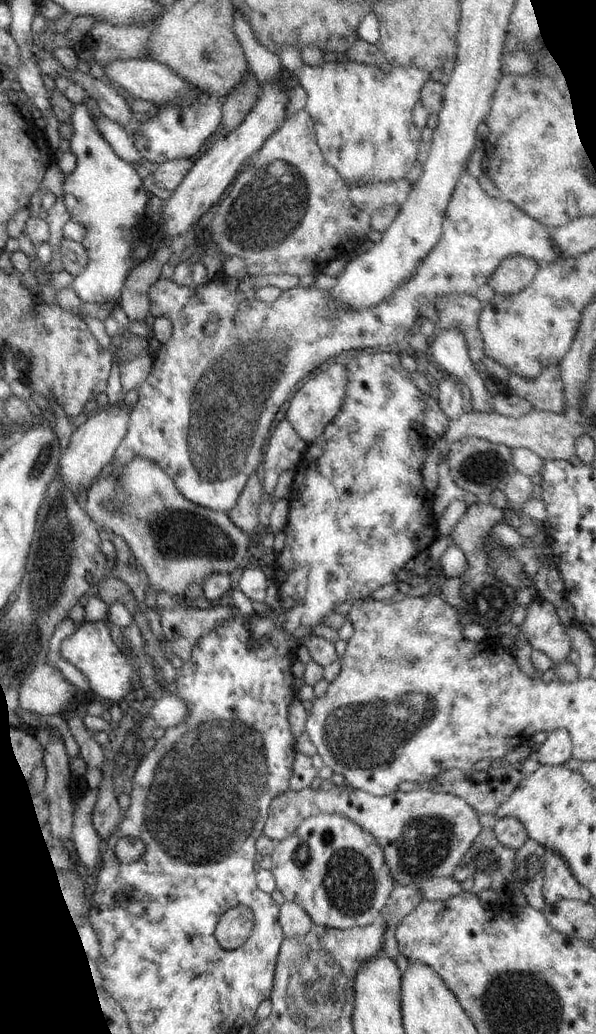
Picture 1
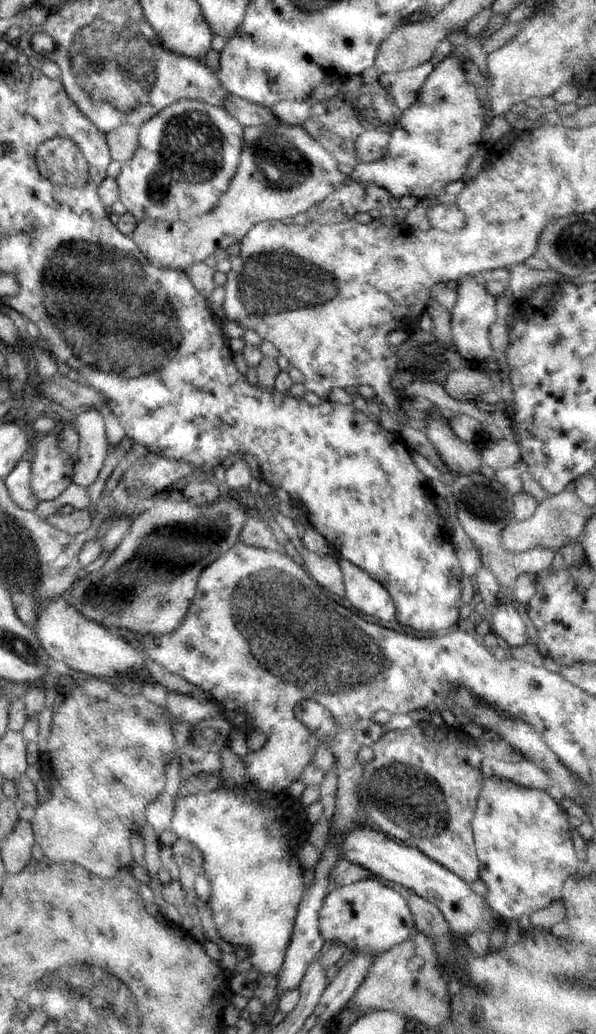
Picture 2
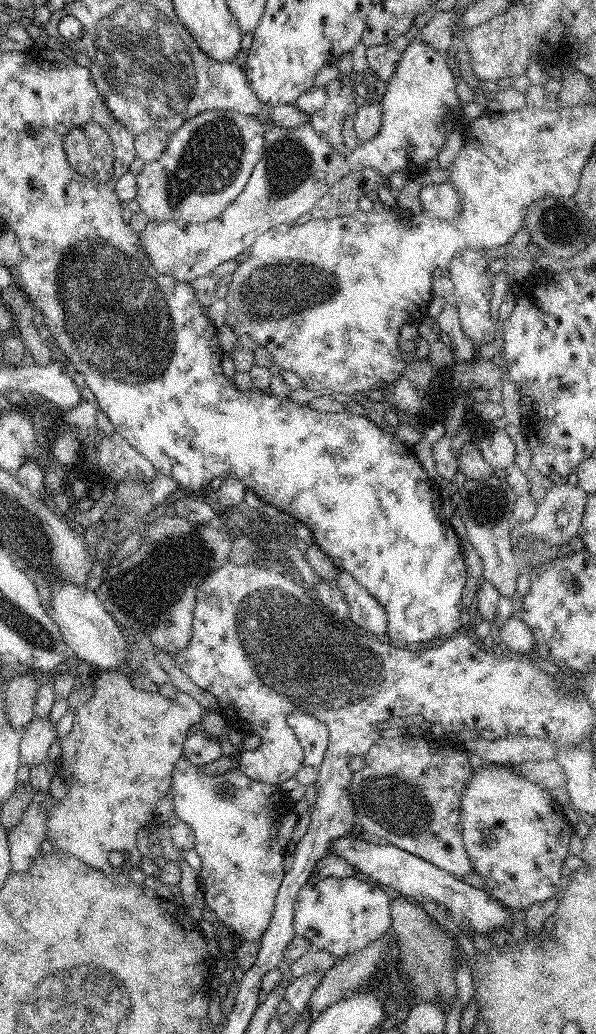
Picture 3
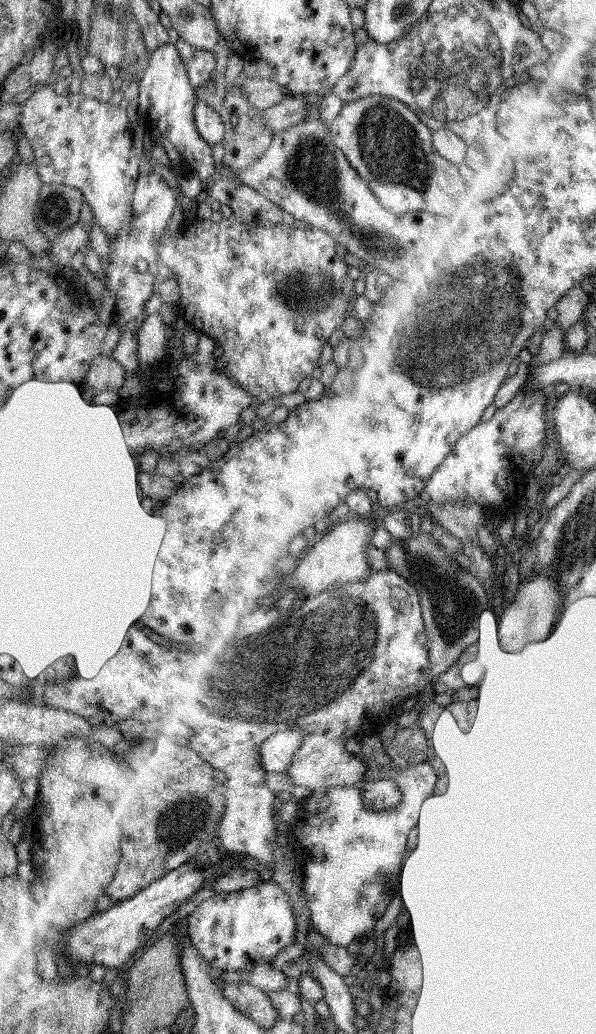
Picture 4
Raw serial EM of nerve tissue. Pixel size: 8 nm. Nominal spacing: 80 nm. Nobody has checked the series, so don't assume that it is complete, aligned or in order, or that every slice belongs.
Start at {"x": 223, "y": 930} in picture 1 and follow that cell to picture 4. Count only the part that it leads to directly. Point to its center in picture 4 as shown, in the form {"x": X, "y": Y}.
{"x": 451, "y": 71}

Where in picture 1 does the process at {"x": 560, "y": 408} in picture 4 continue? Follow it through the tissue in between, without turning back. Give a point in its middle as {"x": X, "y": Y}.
{"x": 44, "y": 690}

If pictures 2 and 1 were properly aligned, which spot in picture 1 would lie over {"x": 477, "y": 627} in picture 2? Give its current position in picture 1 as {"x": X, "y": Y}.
{"x": 420, "y": 345}

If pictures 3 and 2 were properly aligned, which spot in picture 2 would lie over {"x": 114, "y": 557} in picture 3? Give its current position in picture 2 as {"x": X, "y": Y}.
{"x": 100, "y": 557}

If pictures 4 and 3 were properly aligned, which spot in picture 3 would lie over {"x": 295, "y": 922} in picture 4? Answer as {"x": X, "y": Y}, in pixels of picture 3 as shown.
{"x": 289, "y": 914}

